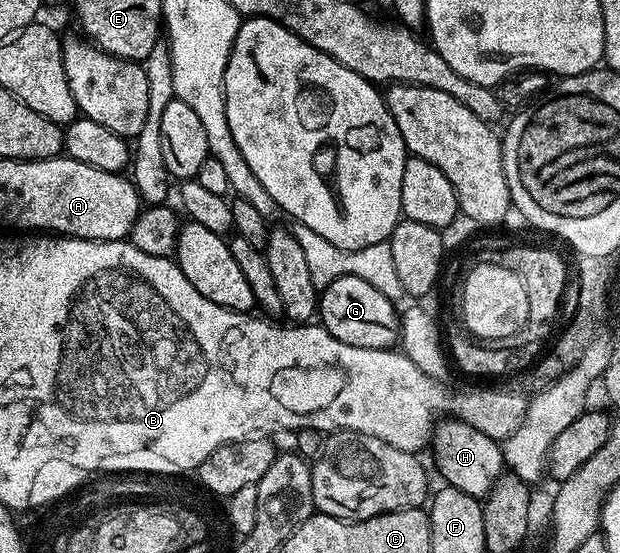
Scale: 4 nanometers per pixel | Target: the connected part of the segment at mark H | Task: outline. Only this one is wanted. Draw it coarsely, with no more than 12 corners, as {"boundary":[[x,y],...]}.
{"boundary":[[452,417],[431,436],[450,488],[480,499],[504,474],[500,442]]}

